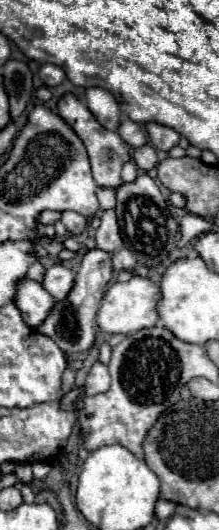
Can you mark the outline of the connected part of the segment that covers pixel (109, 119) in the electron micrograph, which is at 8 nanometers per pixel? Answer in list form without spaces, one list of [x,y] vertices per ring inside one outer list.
[[[86,88],[86,104],[104,128],[108,130],[118,128],[120,108],[118,108],[116,98],[110,92],[106,92],[104,88]]]

